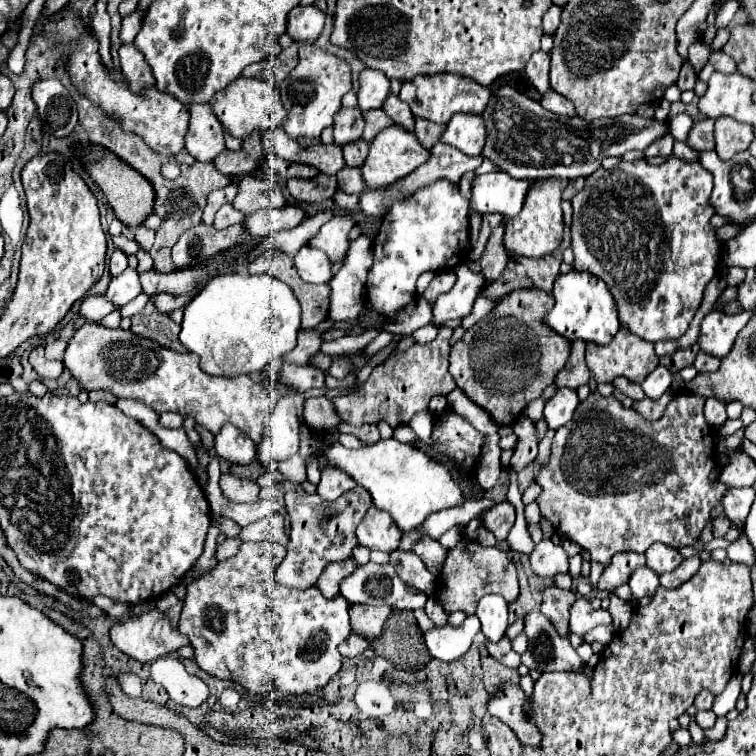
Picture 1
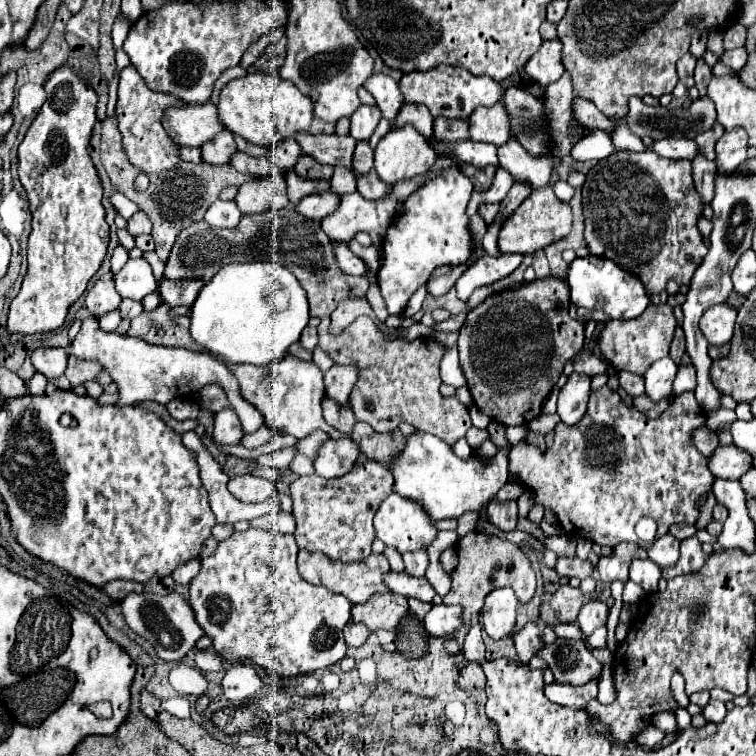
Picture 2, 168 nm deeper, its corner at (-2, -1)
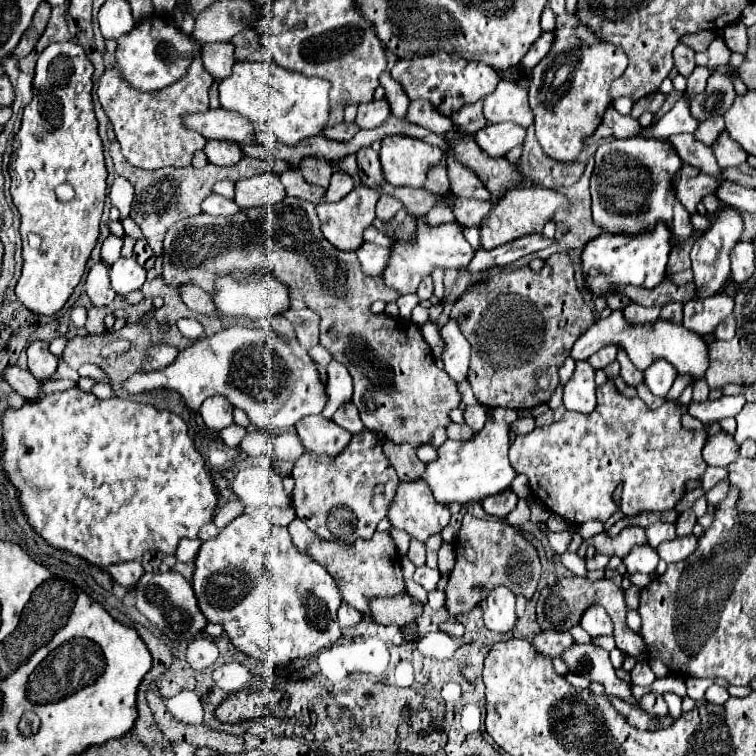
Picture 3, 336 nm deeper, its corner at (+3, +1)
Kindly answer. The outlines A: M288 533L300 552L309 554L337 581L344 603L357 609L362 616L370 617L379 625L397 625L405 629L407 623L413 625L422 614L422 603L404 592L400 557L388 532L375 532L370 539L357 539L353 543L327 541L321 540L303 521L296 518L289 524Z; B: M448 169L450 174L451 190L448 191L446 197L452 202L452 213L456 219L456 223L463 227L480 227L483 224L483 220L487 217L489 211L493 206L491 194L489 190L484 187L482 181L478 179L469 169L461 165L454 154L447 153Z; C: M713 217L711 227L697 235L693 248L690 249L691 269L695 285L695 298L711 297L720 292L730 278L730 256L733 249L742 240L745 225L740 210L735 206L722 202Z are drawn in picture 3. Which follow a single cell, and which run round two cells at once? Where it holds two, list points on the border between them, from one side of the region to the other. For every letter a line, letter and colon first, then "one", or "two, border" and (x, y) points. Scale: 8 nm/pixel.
A: two, border (403, 592), (393, 596), (373, 597), (367, 603), (369, 616)
B: two, border (450, 191), (456, 196), (491, 200)
C: one

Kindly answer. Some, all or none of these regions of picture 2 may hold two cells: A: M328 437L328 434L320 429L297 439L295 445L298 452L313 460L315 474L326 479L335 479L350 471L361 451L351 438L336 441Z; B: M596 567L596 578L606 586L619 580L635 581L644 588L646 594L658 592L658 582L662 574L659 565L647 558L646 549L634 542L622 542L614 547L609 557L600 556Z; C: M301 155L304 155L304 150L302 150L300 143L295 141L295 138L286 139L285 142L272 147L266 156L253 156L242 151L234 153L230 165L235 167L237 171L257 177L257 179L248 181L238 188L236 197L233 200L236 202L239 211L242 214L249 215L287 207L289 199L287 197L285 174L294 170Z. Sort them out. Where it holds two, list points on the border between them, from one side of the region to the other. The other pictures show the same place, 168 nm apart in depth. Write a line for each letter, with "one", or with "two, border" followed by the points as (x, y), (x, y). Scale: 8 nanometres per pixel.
A: two, border (328, 439), (317, 449), (313, 461)
B: two, border (647, 558), (637, 557), (632, 561), (628, 567), (629, 578)
C: two, border (284, 174), (274, 173), (257, 178)

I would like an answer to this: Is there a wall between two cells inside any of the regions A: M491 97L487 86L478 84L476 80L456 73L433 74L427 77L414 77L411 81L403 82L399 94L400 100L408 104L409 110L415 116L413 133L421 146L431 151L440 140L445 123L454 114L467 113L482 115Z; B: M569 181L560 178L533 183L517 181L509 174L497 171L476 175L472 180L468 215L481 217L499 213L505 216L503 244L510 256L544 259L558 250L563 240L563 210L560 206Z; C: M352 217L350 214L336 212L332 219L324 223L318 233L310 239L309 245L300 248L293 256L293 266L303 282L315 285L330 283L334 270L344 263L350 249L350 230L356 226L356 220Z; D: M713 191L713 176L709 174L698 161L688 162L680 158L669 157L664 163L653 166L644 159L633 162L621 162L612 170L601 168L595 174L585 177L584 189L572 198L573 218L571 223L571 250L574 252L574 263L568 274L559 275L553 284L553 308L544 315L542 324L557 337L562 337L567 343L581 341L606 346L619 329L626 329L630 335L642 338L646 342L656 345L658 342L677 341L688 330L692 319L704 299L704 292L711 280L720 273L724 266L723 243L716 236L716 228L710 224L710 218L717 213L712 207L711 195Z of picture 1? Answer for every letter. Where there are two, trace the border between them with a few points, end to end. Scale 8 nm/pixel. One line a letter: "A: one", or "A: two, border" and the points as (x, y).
A: two, border (415, 117), (430, 121), (444, 124)
B: two, border (531, 183), (528, 186), (518, 213), (505, 217)
C: two, border (309, 244), (312, 248), (318, 249), (334, 269)
D: two, border (572, 269), (590, 273), (604, 284), (612, 298), (616, 317), (621, 328)

